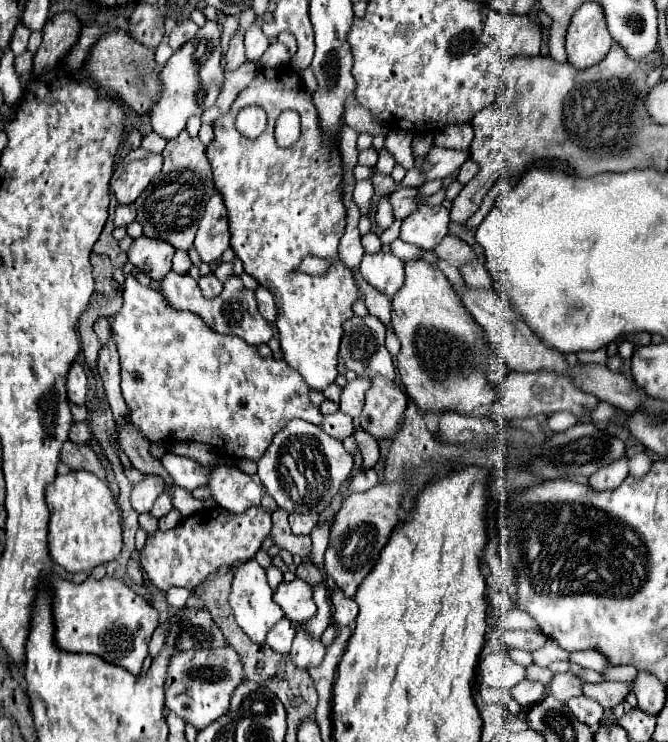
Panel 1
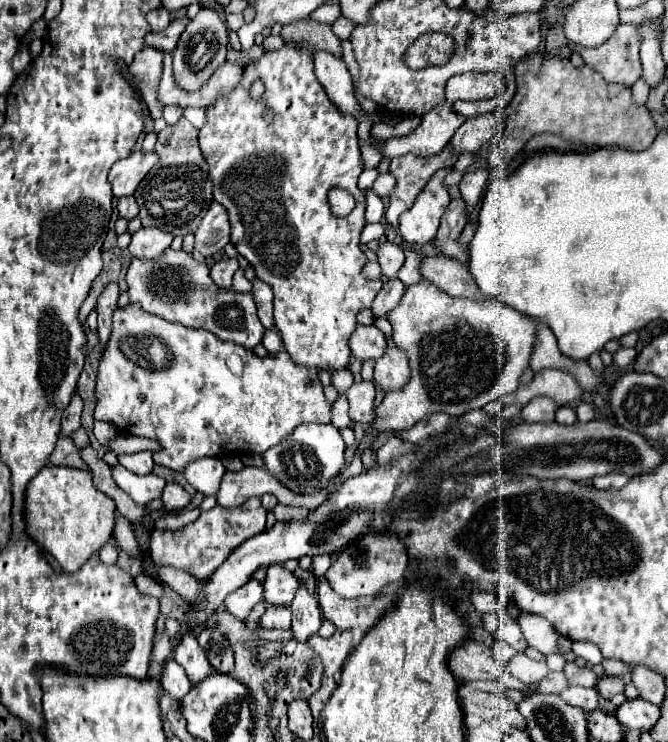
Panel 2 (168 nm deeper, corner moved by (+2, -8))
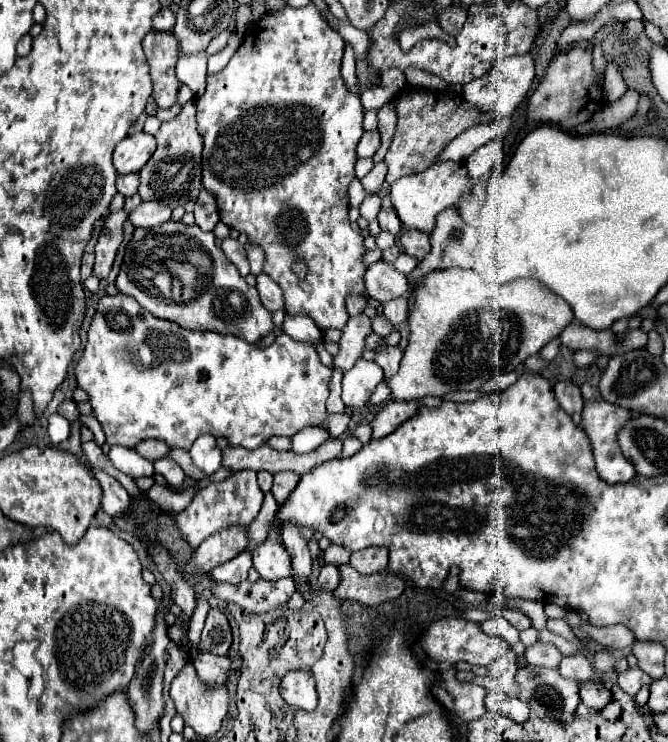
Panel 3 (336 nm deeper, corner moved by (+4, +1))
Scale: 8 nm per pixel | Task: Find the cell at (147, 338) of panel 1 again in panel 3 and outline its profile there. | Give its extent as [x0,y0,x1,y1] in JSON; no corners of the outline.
[75,293,331,449]

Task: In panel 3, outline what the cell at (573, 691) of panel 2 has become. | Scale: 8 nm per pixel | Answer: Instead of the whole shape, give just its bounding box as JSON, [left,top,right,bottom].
[559,653,595,681]

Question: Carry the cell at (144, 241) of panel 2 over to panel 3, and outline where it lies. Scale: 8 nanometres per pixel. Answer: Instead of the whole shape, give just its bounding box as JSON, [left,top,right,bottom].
[129,199,171,229]

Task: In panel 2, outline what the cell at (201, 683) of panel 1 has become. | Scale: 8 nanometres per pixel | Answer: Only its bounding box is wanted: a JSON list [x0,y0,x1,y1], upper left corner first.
[175,634,217,686]

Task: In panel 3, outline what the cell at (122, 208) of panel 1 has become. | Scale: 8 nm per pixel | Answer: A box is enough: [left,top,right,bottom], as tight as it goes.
[117,173,139,197]

